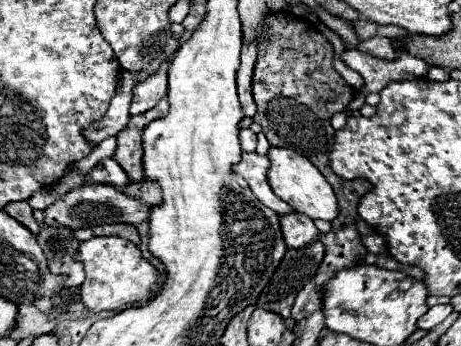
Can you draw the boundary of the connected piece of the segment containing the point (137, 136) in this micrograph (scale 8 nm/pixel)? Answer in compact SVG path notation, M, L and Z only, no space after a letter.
M154 110L132 116L128 126L122 132L118 132L118 136L116 136L118 148L116 148L114 160L128 174L130 182L140 182L144 178L144 174L142 174L142 130L150 120L156 118L156 116L150 118L150 112L154 112Z

